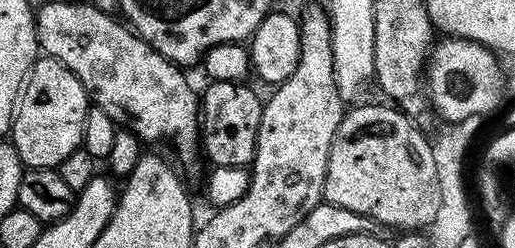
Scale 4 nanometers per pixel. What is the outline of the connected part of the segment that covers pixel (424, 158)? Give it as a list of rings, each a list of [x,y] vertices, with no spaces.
[[[354,104],[339,123],[339,131],[331,143],[331,155],[327,159],[324,200],[330,205],[347,207],[359,215],[369,217],[378,226],[394,225],[397,231],[421,231],[429,227],[440,207],[439,178],[430,138],[416,129],[414,122],[392,104]]]

